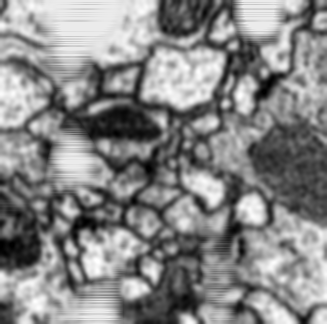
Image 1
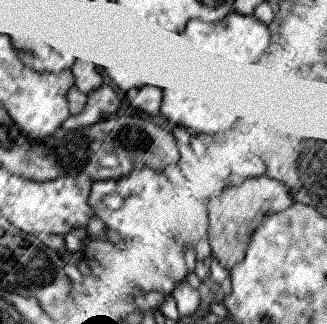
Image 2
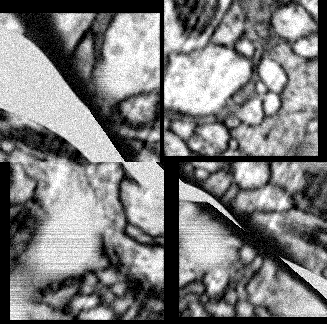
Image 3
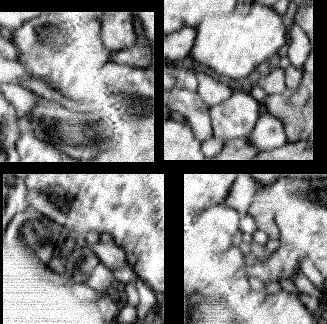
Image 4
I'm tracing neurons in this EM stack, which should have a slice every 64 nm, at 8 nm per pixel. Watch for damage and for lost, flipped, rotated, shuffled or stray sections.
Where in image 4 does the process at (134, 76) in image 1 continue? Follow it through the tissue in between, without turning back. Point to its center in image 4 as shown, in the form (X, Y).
(176, 46)

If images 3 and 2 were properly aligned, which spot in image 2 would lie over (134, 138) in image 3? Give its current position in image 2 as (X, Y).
(146, 123)

